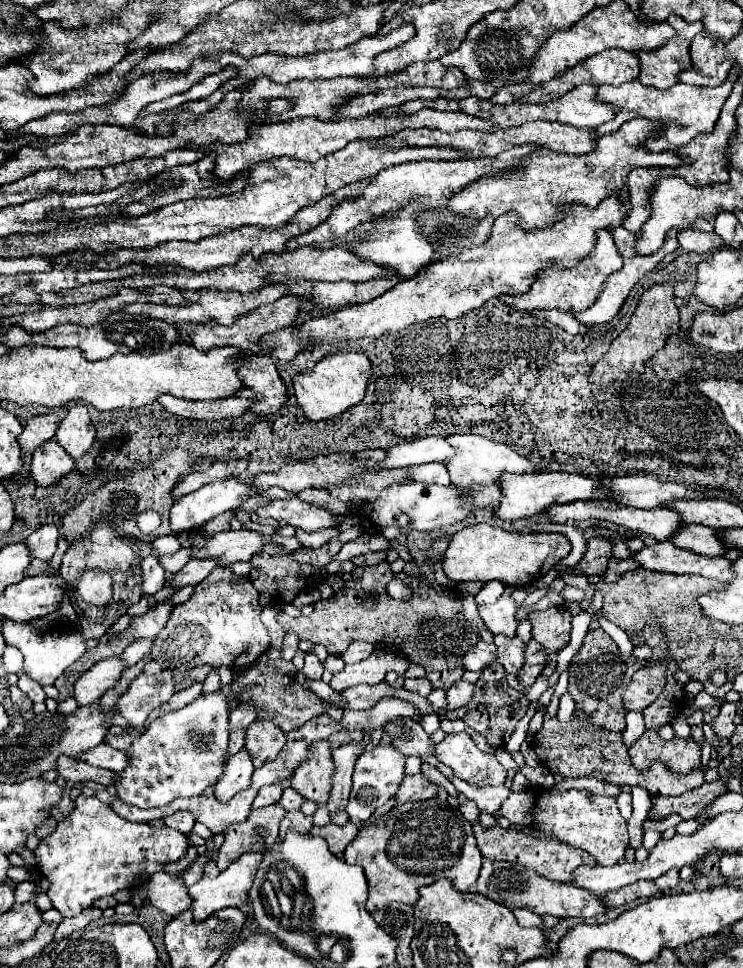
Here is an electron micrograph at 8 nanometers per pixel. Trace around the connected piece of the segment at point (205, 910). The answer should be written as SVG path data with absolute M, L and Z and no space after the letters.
M250 853L240 857L238 861L230 863L230 867L226 871L222 871L218 877L202 877L198 883L188 887L190 899L192 899L192 913L194 913L194 921L204 921L208 915L212 915L218 909L224 907L242 907L248 901L248 891L250 885L254 881L254 875L258 871L258 865L262 863L262 853Z

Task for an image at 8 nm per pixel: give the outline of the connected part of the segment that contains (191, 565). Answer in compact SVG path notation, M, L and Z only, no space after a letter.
M192 559L170 581L166 581L166 585L170 589L174 589L174 591L178 591L178 589L182 589L186 585L198 585L202 579L206 579L210 575L210 571L214 567L218 567L218 563L212 561L212 559L202 559L202 561Z

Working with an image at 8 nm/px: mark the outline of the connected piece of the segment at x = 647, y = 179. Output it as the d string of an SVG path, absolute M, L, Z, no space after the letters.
M638 167L630 171L628 175L628 193L630 193L630 203L632 211L624 219L624 227L632 233L638 233L642 225L646 223L646 217L650 217L650 189L654 189L654 181L660 177L668 177L672 167Z

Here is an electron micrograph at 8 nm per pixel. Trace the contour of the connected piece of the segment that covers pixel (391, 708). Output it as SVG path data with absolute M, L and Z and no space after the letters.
M384 697L382 701L378 701L378 705L374 705L372 715L378 721L378 729L394 717L410 717L410 719L420 719L418 709L414 709L408 701L398 701L398 697Z

